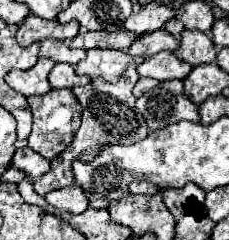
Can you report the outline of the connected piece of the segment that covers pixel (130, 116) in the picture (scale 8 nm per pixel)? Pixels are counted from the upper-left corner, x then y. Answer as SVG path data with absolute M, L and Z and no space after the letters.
M130 65L118 83L94 79L86 87L74 87L72 89L74 95L78 97L82 109L84 109L82 111L82 125L76 131L72 145L64 153L60 153L56 159L50 161L50 171L40 181L34 181L34 189L38 195L46 195L54 189L62 189L62 187L72 185L74 183L72 161L76 161L76 159L90 161L92 157L96 157L96 153L104 145L132 145L132 143L136 143L148 135L148 127L146 127L144 117L140 117L140 113L136 113L136 109L134 109L136 97L132 95L132 87L136 85L136 81L138 81L138 73Z

